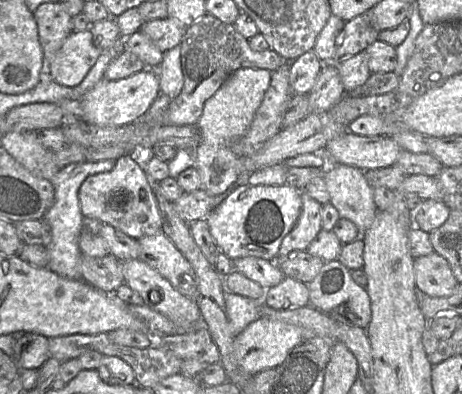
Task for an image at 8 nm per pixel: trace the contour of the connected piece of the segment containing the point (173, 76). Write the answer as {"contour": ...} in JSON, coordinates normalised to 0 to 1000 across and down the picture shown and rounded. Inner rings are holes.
{"contour":[[[392,114],[359,129],[348,162],[331,175],[344,201],[344,234],[359,239],[370,254],[381,249],[398,216],[398,195],[392,173]]]}

